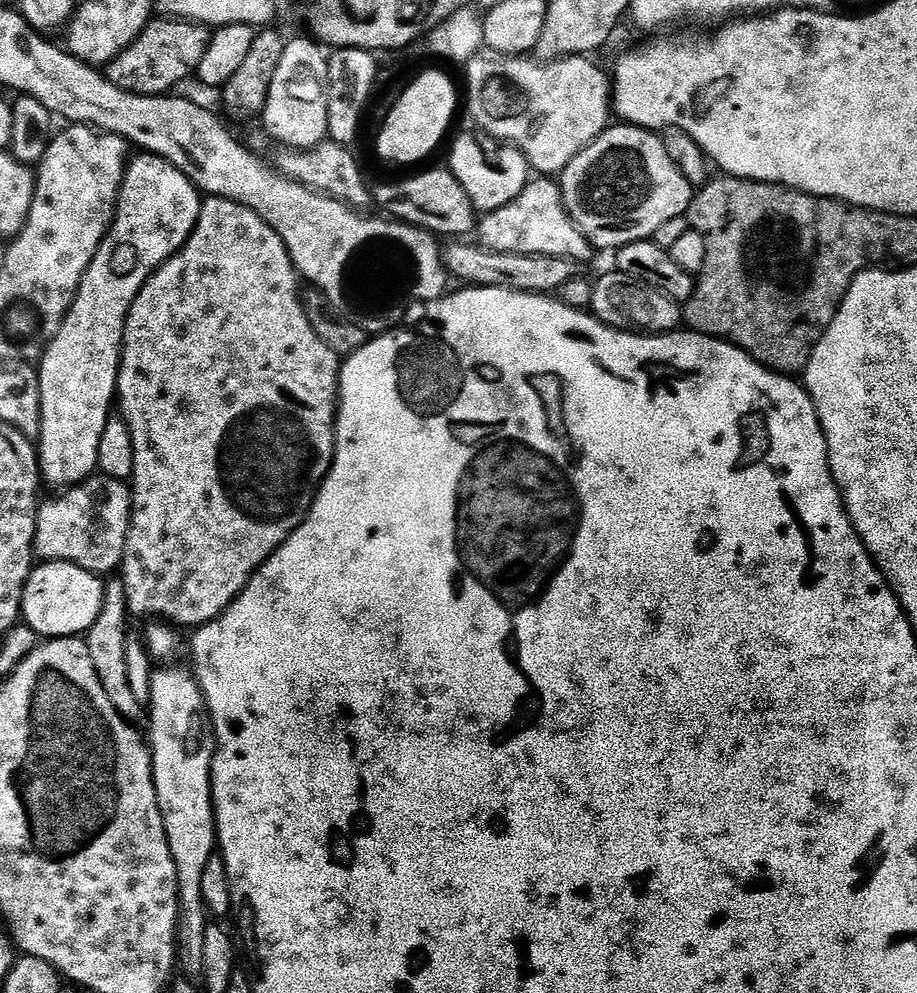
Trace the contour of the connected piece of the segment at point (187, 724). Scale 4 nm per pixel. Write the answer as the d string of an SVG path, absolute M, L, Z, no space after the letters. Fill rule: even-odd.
M160 666L152 673L152 681L150 682L150 690L148 691L148 699L146 701L146 716L148 712L148 732L147 739L150 741L150 751L152 753L152 781L156 787L156 797L158 798L158 806L160 813L164 819L164 829L166 830L166 838L170 846L170 854L174 858L174 866L178 874L178 886L180 887L180 915L178 917L178 960L184 963L184 968L192 974L199 971L199 961L201 958L201 940L205 937L206 930L210 927L210 917L208 909L204 906L202 898L202 870L206 870L206 866L214 859L214 853L217 851L216 843L216 815L212 809L212 754L214 751L214 737L210 731L210 720L206 715L206 705L204 702L204 694L200 691L200 685L196 683L195 675L191 671L188 672L184 668L164 668L168 666Z

